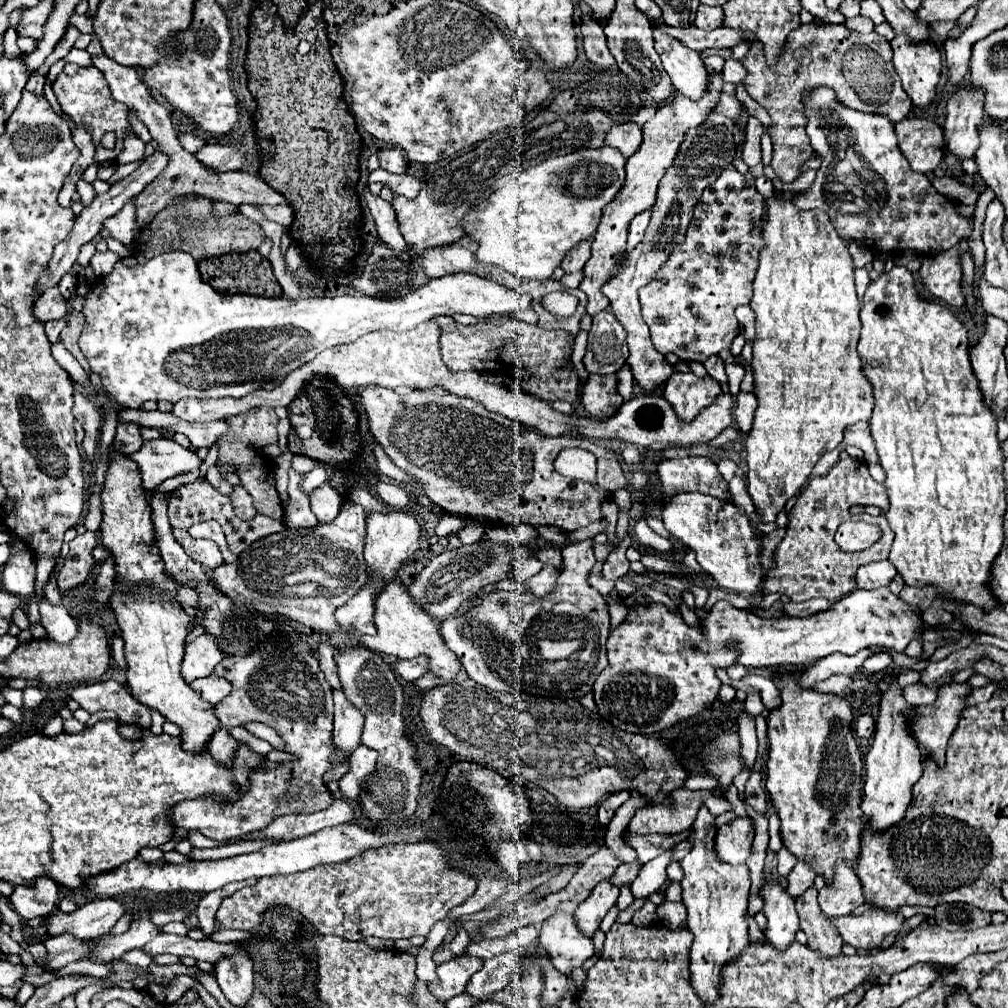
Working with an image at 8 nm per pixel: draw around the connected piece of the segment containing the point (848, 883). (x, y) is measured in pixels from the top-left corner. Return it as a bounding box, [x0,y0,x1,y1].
[819,861,865,917]

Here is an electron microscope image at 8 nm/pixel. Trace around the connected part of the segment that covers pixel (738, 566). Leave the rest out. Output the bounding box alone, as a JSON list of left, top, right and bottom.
[661,491,765,595]

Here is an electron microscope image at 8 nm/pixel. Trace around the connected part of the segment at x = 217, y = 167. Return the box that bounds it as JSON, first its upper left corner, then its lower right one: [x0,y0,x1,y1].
[195,145,245,173]

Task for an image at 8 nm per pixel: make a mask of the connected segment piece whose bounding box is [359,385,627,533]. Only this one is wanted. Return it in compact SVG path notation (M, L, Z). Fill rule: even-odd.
M367 385L367 387L361 387L359 395L361 395L363 407L365 407L367 415L369 415L371 433L373 433L373 437L381 443L383 451L389 455L389 459L391 459L397 467L401 467L405 473L409 473L411 477L415 477L415 479L421 483L421 487L423 487L423 491L425 491L425 495L429 497L431 503L439 505L439 507L441 507L445 513L449 513L449 515L457 515L457 517L463 517L463 519L483 517L485 521L489 521L489 523L493 523L493 525L523 525L523 523L529 523L529 525L533 525L533 527L549 527L549 525L551 525L551 527L557 527L557 529L561 529L561 531L565 531L565 533L571 533L571 531L575 531L575 529L579 529L579 527L587 527L589 523L603 519L601 503L611 501L611 499L613 499L613 493L619 491L619 489L623 489L623 487L627 485L627 477L625 477L623 465L619 465L617 455L615 455L613 451L609 451L609 449L605 447L605 441L601 441L601 439L587 439L587 437L575 439L575 437L567 437L567 435L563 435L563 437L543 437L543 435L537 435L537 433L533 433L533 431L527 431L525 427L521 427L521 423L517 423L517 421L513 421L513 419L505 419L503 415L497 415L497 413L487 411L487 409L481 407L481 403L477 403L475 399L463 399L463 397L459 397L459 395L453 395L453 393L445 391L443 387L413 391L413 393L401 397L401 395L397 395L393 389ZM565 447L581 447L581 449L587 449L589 453L595 455L595 459L597 459L597 477L599 477L599 481L597 481L595 485L585 483L585 481L579 481L579 479L567 479L567 477L563 477L563 475L559 475L559 473L555 471L553 461L555 461L555 457L559 455L559 451L563 451Z

